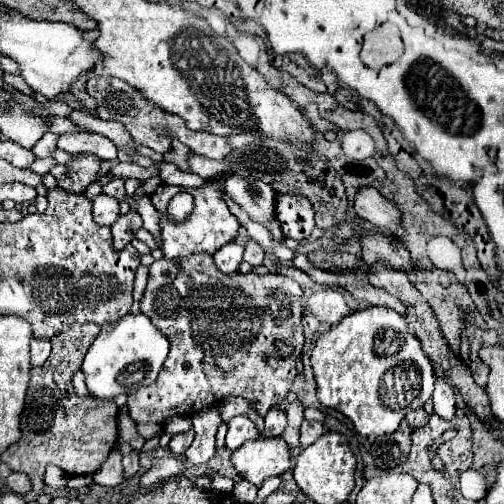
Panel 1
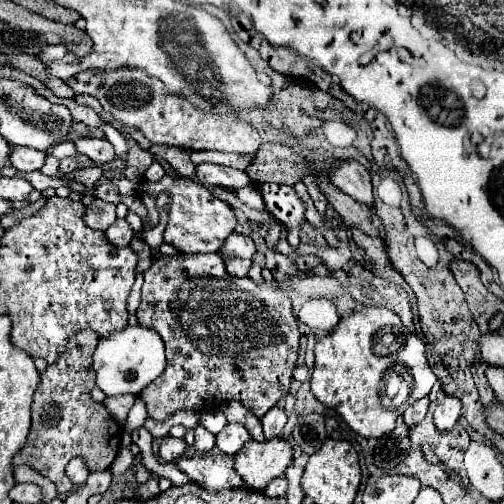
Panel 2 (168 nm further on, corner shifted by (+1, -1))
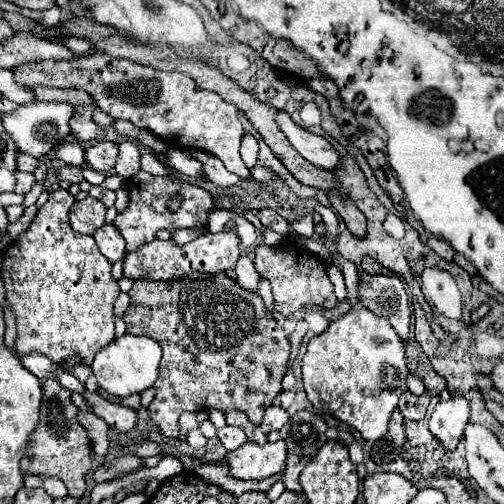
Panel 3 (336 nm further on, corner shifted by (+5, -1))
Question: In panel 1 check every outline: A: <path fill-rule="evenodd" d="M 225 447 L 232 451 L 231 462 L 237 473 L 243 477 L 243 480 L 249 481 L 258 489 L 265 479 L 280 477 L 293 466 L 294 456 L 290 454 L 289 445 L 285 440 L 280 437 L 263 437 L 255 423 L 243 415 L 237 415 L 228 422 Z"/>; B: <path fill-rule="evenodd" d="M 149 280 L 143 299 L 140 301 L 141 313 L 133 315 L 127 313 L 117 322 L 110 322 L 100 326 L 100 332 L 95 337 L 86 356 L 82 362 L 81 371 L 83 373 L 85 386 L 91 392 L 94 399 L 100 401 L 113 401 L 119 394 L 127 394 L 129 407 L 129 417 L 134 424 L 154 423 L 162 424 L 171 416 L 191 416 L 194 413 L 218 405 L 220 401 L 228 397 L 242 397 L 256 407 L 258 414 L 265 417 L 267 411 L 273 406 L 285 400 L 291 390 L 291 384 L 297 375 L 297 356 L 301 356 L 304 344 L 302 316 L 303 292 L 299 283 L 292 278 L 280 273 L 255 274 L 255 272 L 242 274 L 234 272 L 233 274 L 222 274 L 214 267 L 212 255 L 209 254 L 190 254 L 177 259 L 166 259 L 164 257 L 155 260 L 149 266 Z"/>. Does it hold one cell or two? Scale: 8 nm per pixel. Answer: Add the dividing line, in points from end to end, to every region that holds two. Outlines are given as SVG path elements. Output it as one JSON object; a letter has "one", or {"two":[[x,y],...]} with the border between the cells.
{"A":{"two":[[261,434],[246,442],[232,451]]},"B":{"two":[[141,313],[150,320],[167,340],[169,348],[154,381],[128,395]]}}

